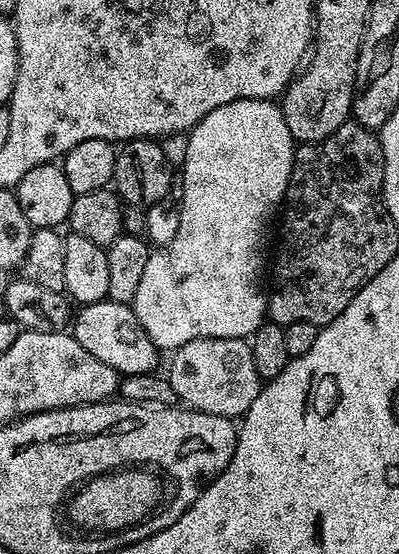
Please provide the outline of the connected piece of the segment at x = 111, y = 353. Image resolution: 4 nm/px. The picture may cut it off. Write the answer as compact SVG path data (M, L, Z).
M106 299L82 305L73 316L73 335L89 354L93 354L93 358L97 358L97 362L105 362L105 366L123 376L156 371L160 349L149 338L145 326L141 326L131 304Z

